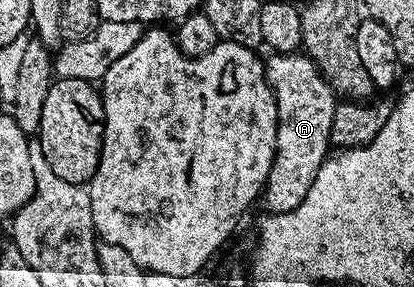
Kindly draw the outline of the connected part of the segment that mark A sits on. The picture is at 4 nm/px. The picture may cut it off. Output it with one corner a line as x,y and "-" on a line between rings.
299,51
295,53
275,53
273,52
267,60
264,61
264,74
268,76
270,87
276,96
276,106
278,107
278,127
276,128
276,154
274,155
274,163
270,167
270,175
264,184
264,192
262,194
262,205
268,208
269,214
285,213
286,211
294,211
294,207
298,207
302,203
302,199
306,199
306,195
310,191
310,187
314,183
314,179
318,175
318,171
322,167
322,163
328,160
330,156
330,146
332,140
330,139
330,123
334,123
334,111
338,104
338,98
334,90
330,87
330,83
320,74
320,69
312,60
308,58
308,54

